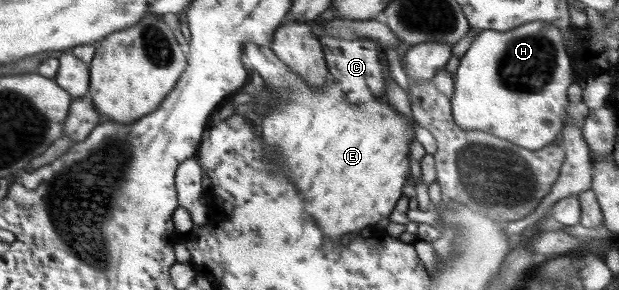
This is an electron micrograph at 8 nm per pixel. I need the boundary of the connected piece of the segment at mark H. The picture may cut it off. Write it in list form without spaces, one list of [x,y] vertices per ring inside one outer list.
[[[530,21],[509,31],[486,29],[475,36],[469,49],[460,57],[454,73],[454,92],[450,97],[452,116],[461,129],[478,129],[525,149],[535,151],[558,141],[569,104],[567,89],[574,83],[575,66],[565,48],[562,30],[548,21]]]

